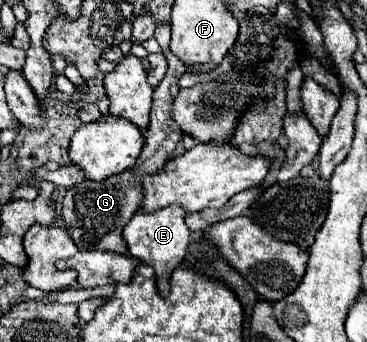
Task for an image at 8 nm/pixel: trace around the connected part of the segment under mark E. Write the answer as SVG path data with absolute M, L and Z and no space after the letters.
M167 206L161 208L153 214L145 214L145 212L137 212L129 224L123 230L123 238L129 246L129 254L149 266L153 266L155 270L155 278L157 278L157 290L161 296L169 296L169 278L171 272L181 264L187 246L189 246L189 228L183 222L185 212L179 206Z

